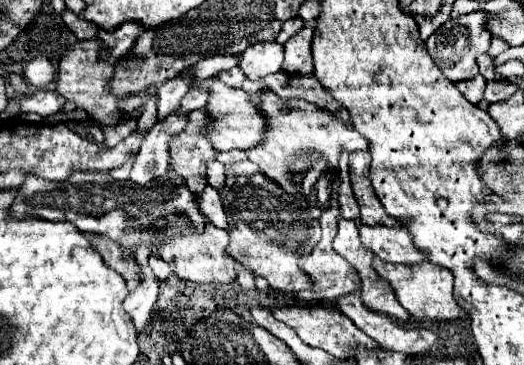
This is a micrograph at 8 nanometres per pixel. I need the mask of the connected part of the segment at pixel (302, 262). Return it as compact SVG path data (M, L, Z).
M331 207L331 209L327 209L327 211L323 213L323 217L319 219L319 221L321 221L321 229L323 229L321 241L315 245L315 249L313 249L309 255L305 255L305 257L299 259L299 267L301 267L305 273L309 273L309 277L313 279L313 287L311 287L311 291L307 291L307 293L313 293L313 295L311 295L313 299L335 301L335 299L339 299L339 297L343 297L343 295L349 295L349 293L361 289L361 287L359 287L359 277L355 275L355 269L353 269L341 255L337 255L335 249L331 247L333 237L337 235L339 215L341 215L339 207Z

